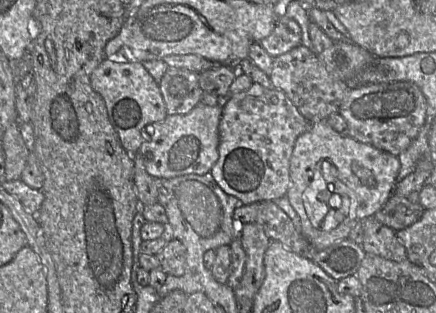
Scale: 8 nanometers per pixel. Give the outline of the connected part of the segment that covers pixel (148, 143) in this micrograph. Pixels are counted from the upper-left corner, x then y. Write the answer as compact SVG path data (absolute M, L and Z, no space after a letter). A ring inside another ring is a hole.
M223 101L214 106L199 103L189 113L168 114L164 120L148 125L147 139L137 152L145 170L155 178L209 173L219 157L219 123L222 112Z

